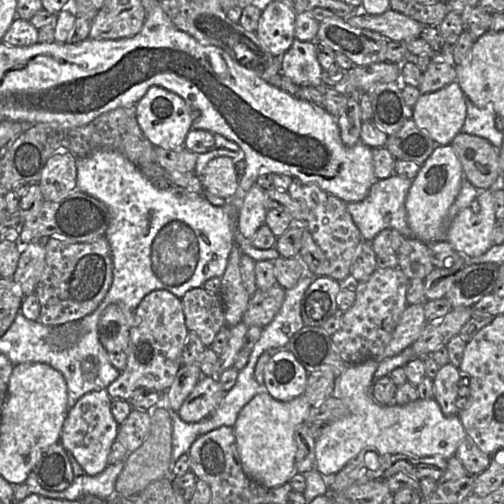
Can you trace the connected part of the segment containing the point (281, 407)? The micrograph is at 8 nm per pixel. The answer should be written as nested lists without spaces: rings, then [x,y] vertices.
[[[266,391],[254,396],[239,412],[233,427],[237,450],[244,473],[266,488],[279,487],[290,481],[295,469],[295,430],[305,423],[311,405],[304,394],[281,402]]]

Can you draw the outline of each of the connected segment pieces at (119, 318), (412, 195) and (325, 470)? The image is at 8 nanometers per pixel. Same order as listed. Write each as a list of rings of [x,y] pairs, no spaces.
[[[122,303],[108,305],[99,319],[100,343],[107,351],[111,364],[119,372],[127,365],[133,320],[134,311]]]
[[[437,145],[432,154],[421,166],[406,196],[405,207],[407,222],[412,235],[425,243],[435,241],[455,201],[464,177],[461,162],[454,148],[449,145]]]
[[[376,359],[348,365],[335,379],[332,396],[342,400],[350,413],[325,424],[322,434],[315,442],[315,469],[325,478],[333,477],[351,460],[366,451],[380,455],[412,454],[448,459],[467,437],[458,415],[445,416],[434,398],[419,398],[405,405],[378,403],[373,396],[374,374],[378,366]]]

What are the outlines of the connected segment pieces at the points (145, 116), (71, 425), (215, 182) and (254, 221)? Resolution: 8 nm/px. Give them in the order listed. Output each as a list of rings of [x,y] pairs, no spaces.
[[[151,86],[135,105],[136,118],[144,136],[154,147],[165,150],[178,150],[184,145],[192,129],[192,118],[187,103],[177,94],[160,86]]]
[[[106,389],[85,394],[69,410],[62,428],[60,443],[66,451],[73,454],[89,476],[100,474],[109,465],[108,456],[119,427],[112,415],[111,403],[112,398]]]
[[[228,157],[212,159],[201,175],[201,182],[205,192],[229,200],[239,183],[234,160]]]
[[[254,184],[248,190],[238,212],[236,223],[238,233],[247,240],[251,240],[258,228],[265,223],[267,211],[264,190]]]

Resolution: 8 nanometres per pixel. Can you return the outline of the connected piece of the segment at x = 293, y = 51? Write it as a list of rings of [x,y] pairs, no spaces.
[[[295,38],[283,54],[281,73],[297,86],[320,87],[323,69],[317,58],[316,43]]]

